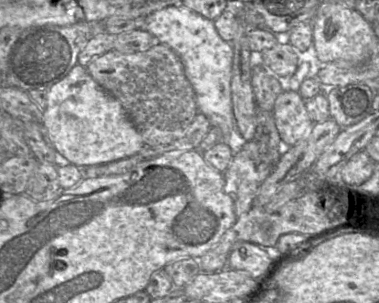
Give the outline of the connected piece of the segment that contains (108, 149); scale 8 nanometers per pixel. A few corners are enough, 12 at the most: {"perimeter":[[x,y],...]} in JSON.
{"perimeter":[[76,64],[41,125],[79,168],[144,148],[122,104]]}

